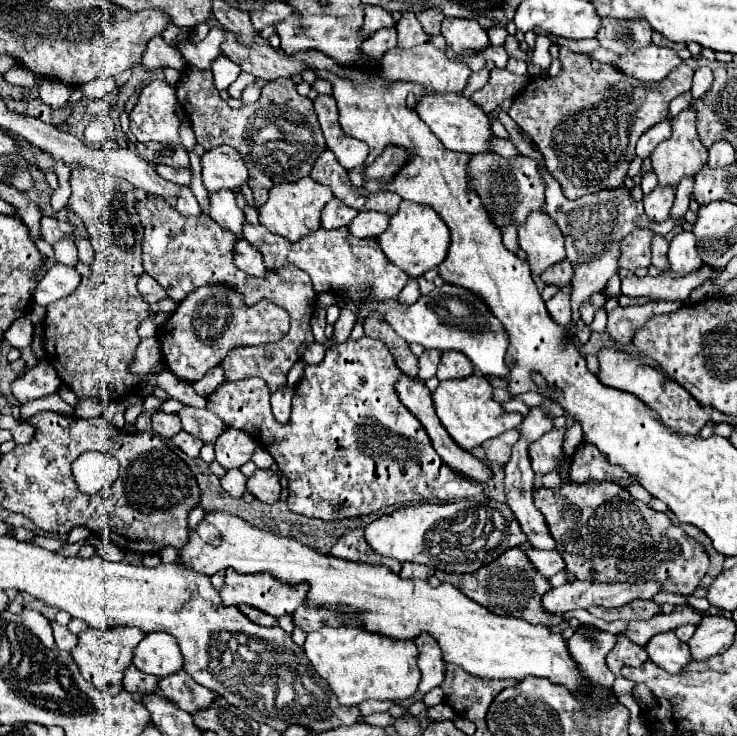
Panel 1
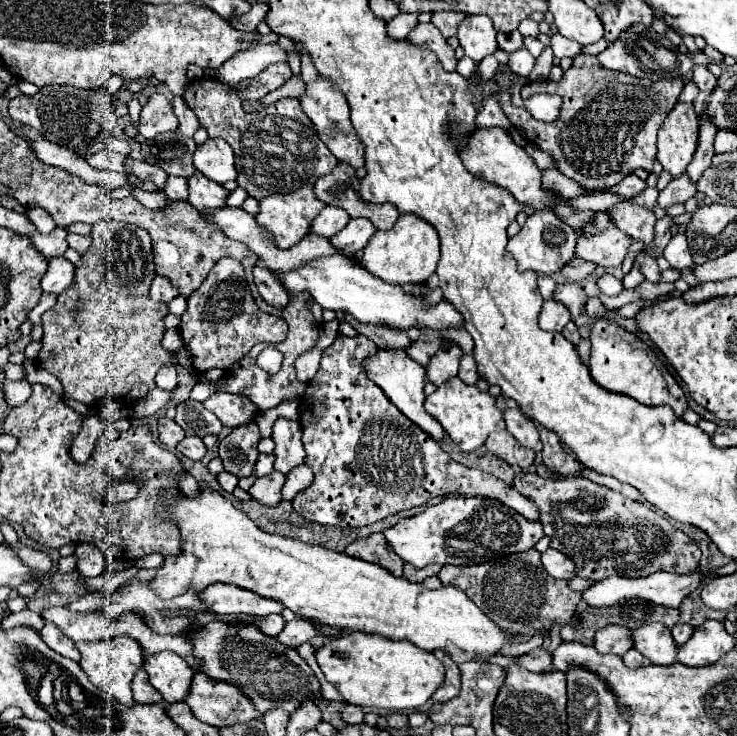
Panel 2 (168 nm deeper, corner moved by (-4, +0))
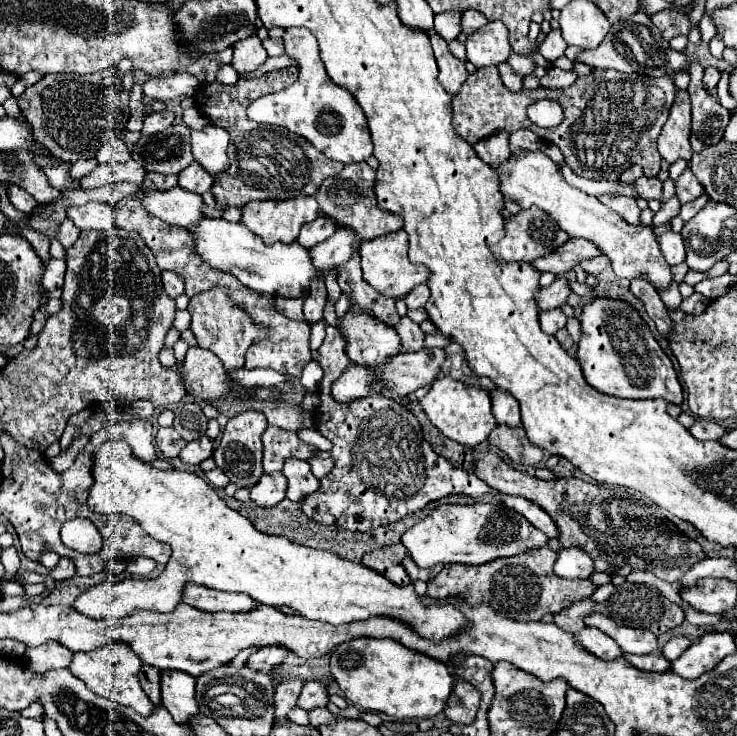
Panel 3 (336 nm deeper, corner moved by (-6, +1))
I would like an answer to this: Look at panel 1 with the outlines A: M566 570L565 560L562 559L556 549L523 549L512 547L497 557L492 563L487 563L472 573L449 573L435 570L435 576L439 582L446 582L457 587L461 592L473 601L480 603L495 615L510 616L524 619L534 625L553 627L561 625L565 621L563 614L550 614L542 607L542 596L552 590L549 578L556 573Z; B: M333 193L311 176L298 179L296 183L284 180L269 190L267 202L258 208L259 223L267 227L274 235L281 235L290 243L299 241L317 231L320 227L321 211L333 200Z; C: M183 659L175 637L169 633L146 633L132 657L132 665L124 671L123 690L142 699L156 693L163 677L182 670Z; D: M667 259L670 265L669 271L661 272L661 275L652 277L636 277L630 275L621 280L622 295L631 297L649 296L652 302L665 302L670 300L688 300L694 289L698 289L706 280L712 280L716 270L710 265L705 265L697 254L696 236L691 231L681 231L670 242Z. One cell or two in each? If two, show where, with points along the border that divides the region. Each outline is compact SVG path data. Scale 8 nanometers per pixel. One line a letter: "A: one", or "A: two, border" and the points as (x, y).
A: two, border (526, 551), (528, 561), (548, 578)
B: one
C: two, border (132, 664), (145, 673), (153, 674), (159, 680)
D: two, border (704, 264), (696, 271), (690, 273), (675, 273), (670, 270)

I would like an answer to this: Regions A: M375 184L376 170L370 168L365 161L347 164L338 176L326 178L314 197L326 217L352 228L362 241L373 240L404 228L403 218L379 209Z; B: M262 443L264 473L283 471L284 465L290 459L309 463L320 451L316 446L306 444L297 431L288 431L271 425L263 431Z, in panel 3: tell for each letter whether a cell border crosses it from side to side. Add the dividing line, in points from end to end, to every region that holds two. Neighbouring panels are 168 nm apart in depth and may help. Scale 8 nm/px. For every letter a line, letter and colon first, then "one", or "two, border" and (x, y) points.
A: one
B: one

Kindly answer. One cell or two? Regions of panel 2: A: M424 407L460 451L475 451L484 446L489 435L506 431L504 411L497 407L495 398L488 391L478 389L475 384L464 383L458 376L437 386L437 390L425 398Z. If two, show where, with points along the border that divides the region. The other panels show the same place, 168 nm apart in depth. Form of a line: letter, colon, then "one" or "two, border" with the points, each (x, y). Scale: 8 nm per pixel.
A: one

